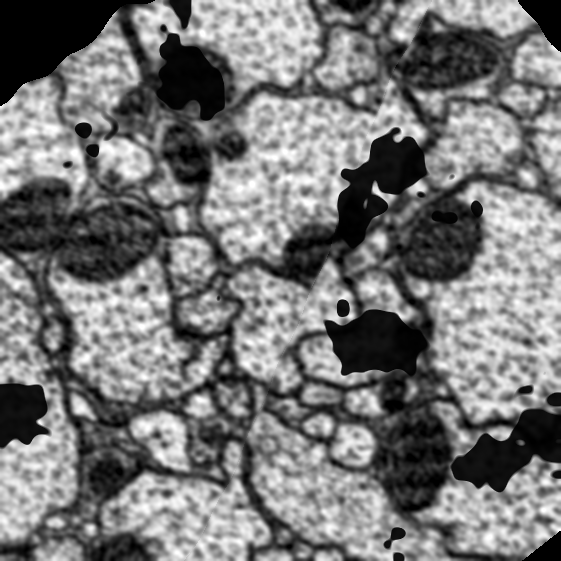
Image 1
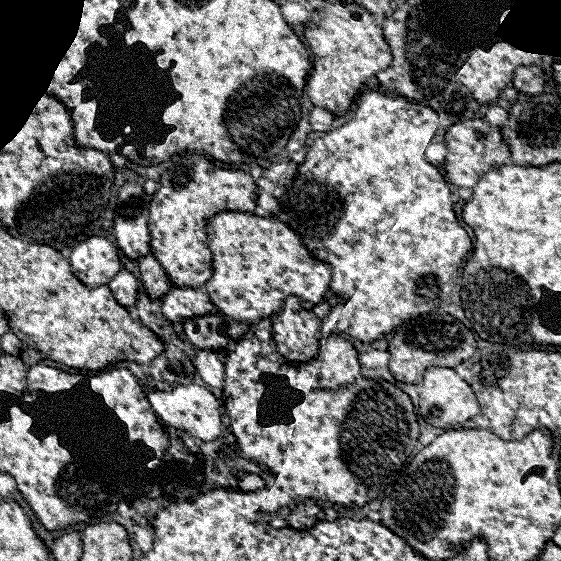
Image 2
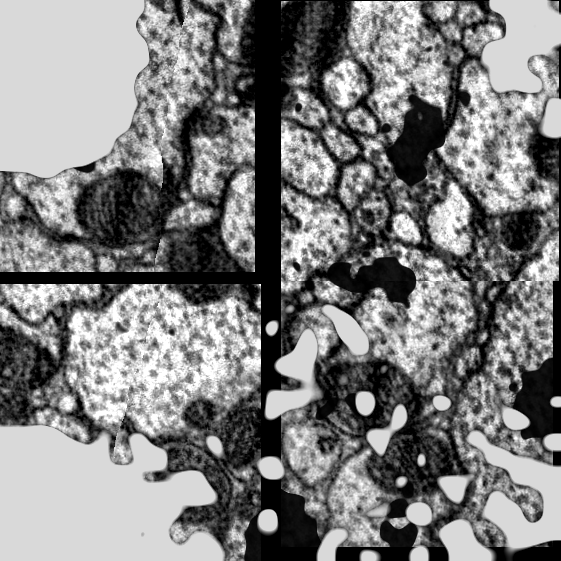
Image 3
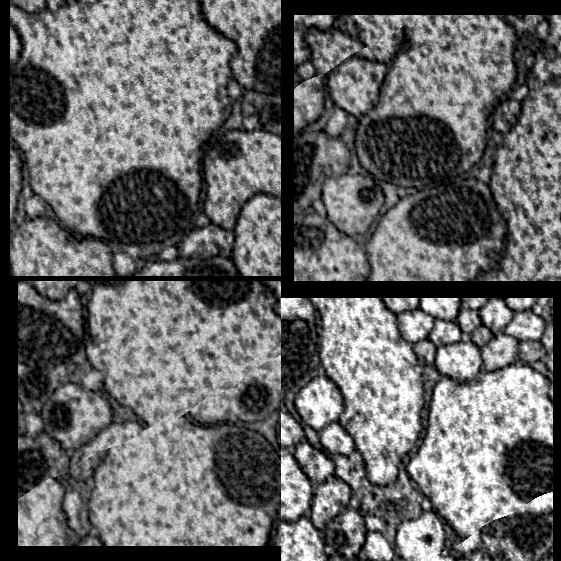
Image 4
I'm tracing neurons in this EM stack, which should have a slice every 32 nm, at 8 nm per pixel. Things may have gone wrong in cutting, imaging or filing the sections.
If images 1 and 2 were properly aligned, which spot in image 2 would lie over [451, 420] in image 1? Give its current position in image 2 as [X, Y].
[89, 160]

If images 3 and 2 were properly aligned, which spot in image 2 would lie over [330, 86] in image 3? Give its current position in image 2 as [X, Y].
[101, 249]

